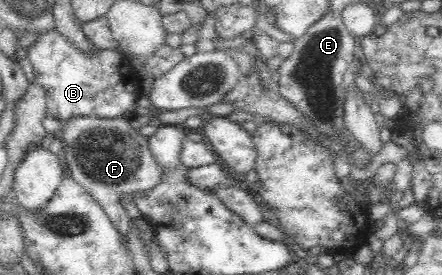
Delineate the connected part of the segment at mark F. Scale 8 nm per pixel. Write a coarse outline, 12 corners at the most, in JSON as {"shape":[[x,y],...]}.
{"shape":[[78,115],[55,135],[67,175],[126,232],[122,199],[174,173],[150,137]]}

